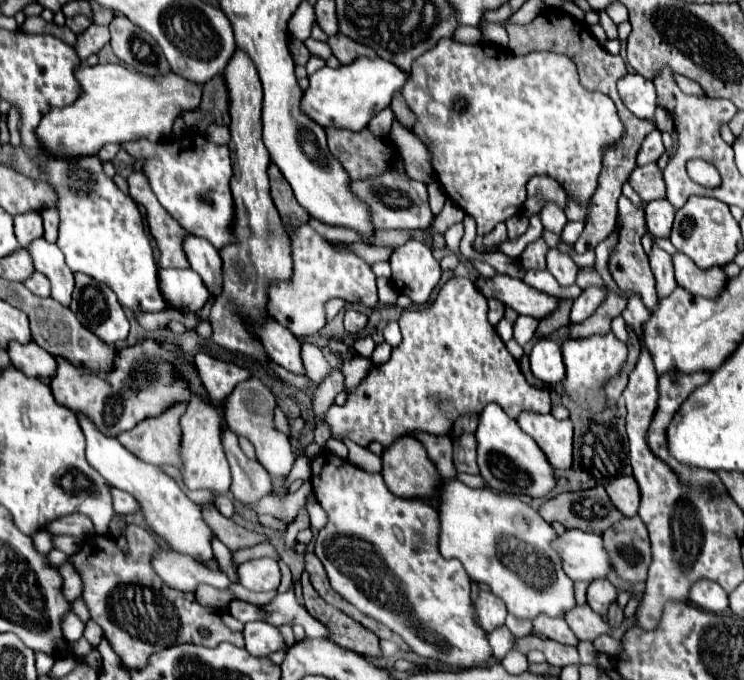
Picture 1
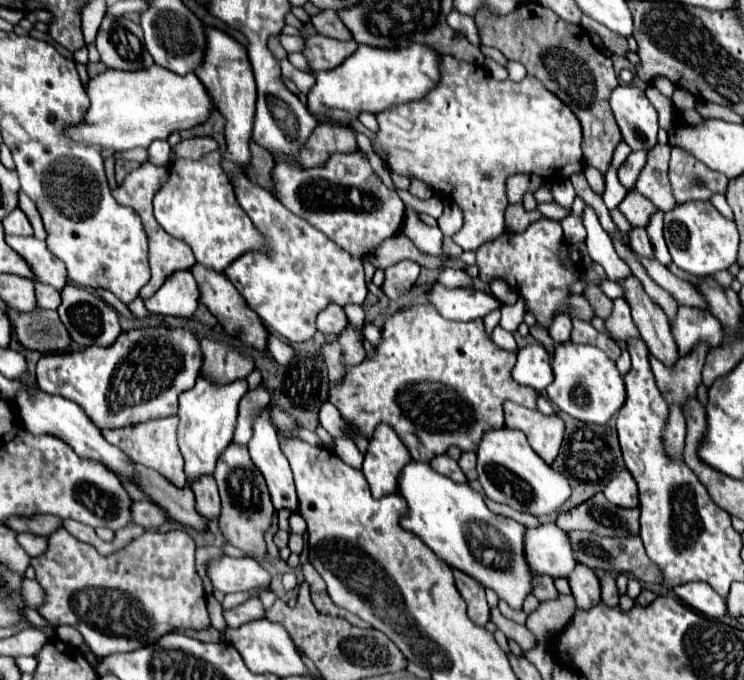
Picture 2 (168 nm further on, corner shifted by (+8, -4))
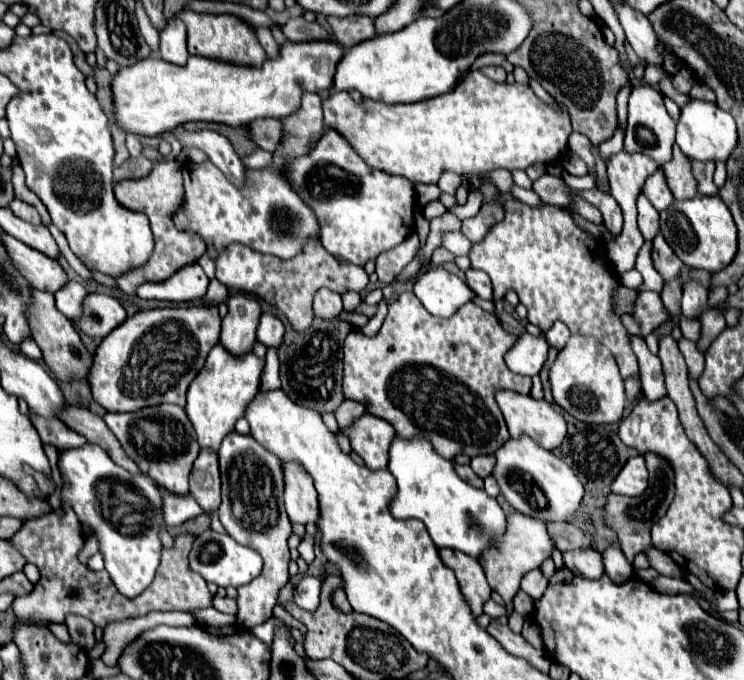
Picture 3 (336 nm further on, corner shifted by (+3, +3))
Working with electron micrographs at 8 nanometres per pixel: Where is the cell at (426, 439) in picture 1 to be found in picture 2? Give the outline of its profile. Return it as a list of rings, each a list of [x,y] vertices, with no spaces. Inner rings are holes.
[[[438,455],[438,459],[432,459],[430,465],[432,465],[438,473],[446,475],[448,479],[452,479],[452,481],[456,481],[456,483],[468,483],[468,479],[466,479],[466,475],[460,471],[458,463],[456,463],[454,459],[450,459],[448,455]]]

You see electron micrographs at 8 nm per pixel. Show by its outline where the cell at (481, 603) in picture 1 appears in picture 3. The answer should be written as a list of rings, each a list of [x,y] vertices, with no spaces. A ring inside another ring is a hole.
[[[441,548],[439,554],[441,554],[441,560],[449,568],[455,570],[461,592],[467,598],[471,612],[475,616],[481,616],[483,604],[489,600],[489,594],[491,594],[491,588],[489,588],[489,582],[485,578],[485,570],[481,568],[481,564],[469,554],[457,552],[455,548]]]

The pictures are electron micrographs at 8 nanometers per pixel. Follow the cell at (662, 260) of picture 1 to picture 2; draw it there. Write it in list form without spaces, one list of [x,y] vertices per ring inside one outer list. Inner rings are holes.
[[[632,227],[632,231],[630,231],[630,245],[632,245],[632,249],[638,255],[652,257],[652,243],[650,243],[644,227]]]

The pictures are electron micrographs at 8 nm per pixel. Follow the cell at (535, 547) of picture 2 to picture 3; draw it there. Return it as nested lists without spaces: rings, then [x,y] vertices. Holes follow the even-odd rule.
[[[513,512],[507,516],[507,532],[497,540],[497,544],[493,548],[483,552],[481,566],[485,568],[489,586],[501,594],[505,604],[511,604],[515,592],[519,590],[521,578],[527,572],[539,568],[547,558],[551,558],[553,550],[557,550],[557,546],[553,544],[553,538],[549,536],[549,532],[545,532],[543,520],[529,518],[521,512]]]

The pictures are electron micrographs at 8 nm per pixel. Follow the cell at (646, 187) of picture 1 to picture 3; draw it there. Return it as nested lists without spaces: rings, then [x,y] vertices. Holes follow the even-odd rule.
[[[677,144],[673,146],[671,160],[661,164],[661,170],[665,172],[669,190],[673,192],[675,200],[687,200],[687,198],[693,198],[697,194],[697,182],[691,174],[689,158],[677,148]]]

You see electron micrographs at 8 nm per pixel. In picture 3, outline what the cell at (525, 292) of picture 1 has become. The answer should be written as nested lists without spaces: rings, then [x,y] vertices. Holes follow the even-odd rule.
[[[429,268],[427,272],[419,274],[413,292],[427,312],[437,318],[453,316],[453,312],[475,298],[471,288],[445,268]]]

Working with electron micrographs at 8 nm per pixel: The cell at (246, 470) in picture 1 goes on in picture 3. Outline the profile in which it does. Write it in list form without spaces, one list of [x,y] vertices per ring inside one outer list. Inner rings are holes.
[[[231,432],[223,438],[219,448],[219,466],[221,466],[221,490],[223,502],[219,506],[219,520],[227,534],[253,550],[257,550],[265,562],[261,576],[249,582],[247,586],[237,588],[237,622],[245,628],[253,628],[273,616],[273,606],[281,588],[289,580],[289,546],[287,538],[291,534],[291,522],[283,506],[283,472],[277,456],[267,452],[263,444],[257,444],[251,436]]]

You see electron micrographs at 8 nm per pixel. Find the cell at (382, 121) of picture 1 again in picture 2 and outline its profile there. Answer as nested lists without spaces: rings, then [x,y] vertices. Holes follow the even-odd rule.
[[[332,153],[324,165],[312,169],[294,169],[286,163],[276,163],[272,171],[272,195],[352,257],[374,251],[384,239],[400,233],[404,221],[402,199],[382,183],[368,159],[358,153]]]

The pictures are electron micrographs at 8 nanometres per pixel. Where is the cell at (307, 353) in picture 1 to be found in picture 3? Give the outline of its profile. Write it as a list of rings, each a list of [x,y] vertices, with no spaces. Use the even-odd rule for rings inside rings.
[[[263,314],[261,316],[261,322],[259,322],[259,328],[257,328],[257,340],[261,344],[265,344],[267,348],[279,348],[283,344],[283,332],[285,332],[285,326],[279,318],[275,318],[273,314]]]

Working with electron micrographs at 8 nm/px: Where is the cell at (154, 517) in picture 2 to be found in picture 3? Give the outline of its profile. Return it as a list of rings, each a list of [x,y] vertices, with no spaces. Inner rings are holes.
[[[165,494],[163,496],[163,520],[167,526],[179,526],[189,518],[199,516],[203,510],[199,508],[199,504],[191,498],[191,496],[173,496],[173,494]]]

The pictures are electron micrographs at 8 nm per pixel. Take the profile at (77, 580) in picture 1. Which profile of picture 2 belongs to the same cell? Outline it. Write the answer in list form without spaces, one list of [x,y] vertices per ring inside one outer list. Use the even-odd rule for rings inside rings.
[[[22,579],[22,597],[26,599],[24,603],[28,607],[34,607],[38,609],[42,603],[44,603],[44,591],[40,587],[39,583],[36,583],[36,580],[32,579]]]

